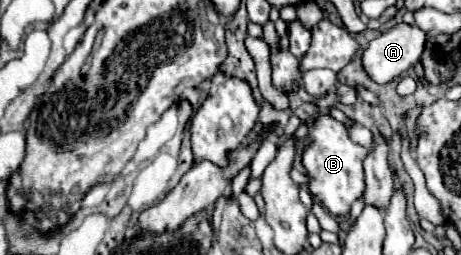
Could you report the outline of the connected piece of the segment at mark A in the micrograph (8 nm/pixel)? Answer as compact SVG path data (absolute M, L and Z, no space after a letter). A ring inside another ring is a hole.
M399 23L391 29L383 31L363 51L363 67L365 67L367 75L377 83L387 83L393 77L399 77L401 73L405 73L409 67L413 67L421 59L421 55L425 51L427 37L429 37L427 31L419 29L417 25L407 25L407 23Z

